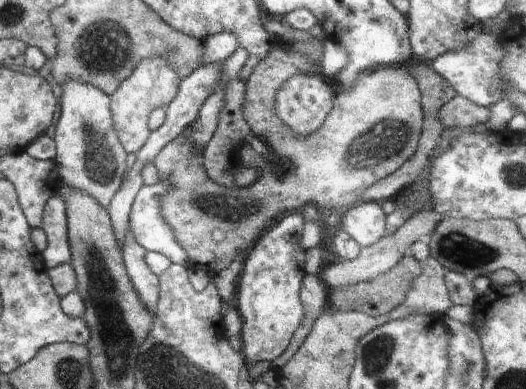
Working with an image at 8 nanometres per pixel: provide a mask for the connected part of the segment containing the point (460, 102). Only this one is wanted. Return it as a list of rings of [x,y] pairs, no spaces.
[[[455,95],[448,103],[445,103],[440,110],[442,125],[444,128],[454,126],[477,126],[487,122],[489,118],[489,107],[484,107],[461,95]]]

